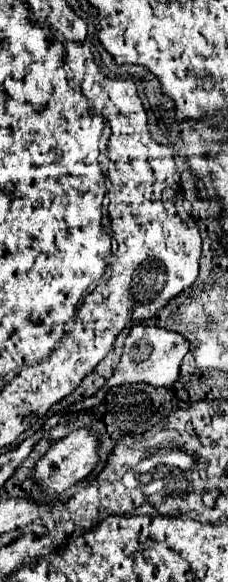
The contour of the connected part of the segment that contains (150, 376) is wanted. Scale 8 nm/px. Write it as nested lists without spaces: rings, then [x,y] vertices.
[[[133,326],[129,336],[125,338],[123,356],[117,364],[115,374],[109,378],[109,386],[129,384],[129,382],[145,382],[151,386],[171,386],[179,378],[179,368],[189,352],[191,344],[179,332],[159,328],[159,326]]]

